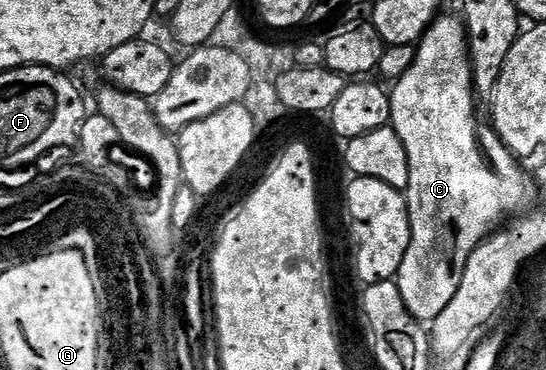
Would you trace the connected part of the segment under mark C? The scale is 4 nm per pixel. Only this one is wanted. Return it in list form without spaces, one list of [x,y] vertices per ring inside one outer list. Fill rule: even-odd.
[[[437,17],[432,26],[420,39],[416,46],[416,59],[410,64],[410,68],[391,87],[390,97],[392,99],[392,121],[390,123],[392,131],[402,142],[409,160],[409,184],[406,189],[408,199],[408,215],[410,216],[410,248],[406,248],[406,256],[400,265],[398,275],[398,285],[402,292],[402,300],[406,308],[412,313],[416,321],[421,324],[431,324],[444,308],[446,304],[453,300],[454,294],[458,292],[459,282],[462,280],[463,270],[466,268],[467,258],[481,242],[488,238],[497,228],[503,227],[513,216],[519,215],[520,209],[524,206],[524,201],[528,198],[528,178],[524,175],[521,163],[517,155],[510,149],[508,143],[500,139],[491,125],[482,123],[476,119],[476,105],[478,99],[472,89],[472,63],[468,57],[468,47],[466,45],[466,31],[464,23],[459,17],[444,18]]]

